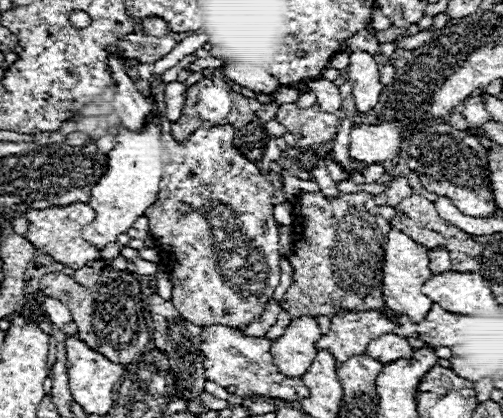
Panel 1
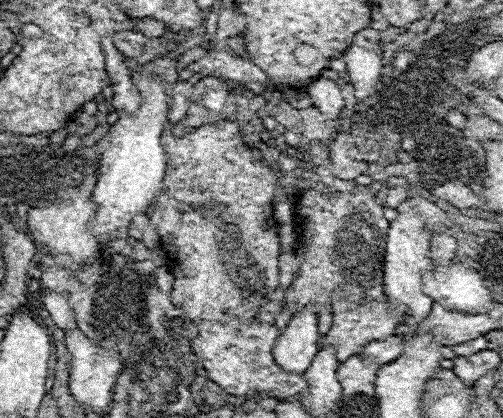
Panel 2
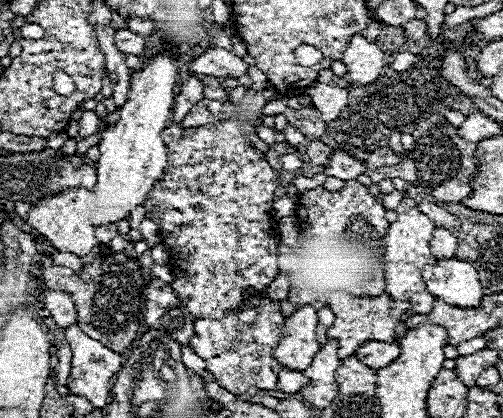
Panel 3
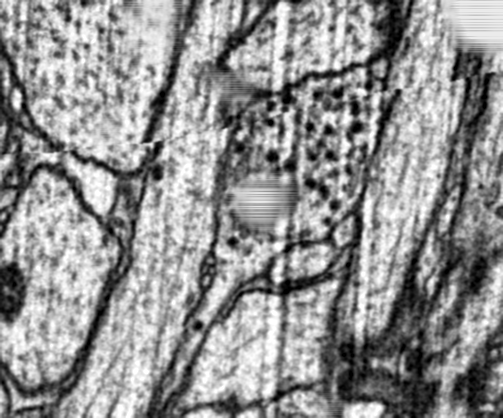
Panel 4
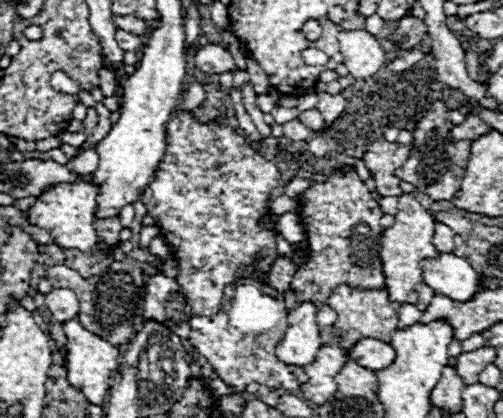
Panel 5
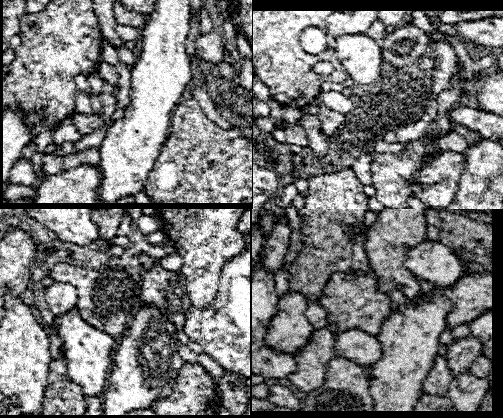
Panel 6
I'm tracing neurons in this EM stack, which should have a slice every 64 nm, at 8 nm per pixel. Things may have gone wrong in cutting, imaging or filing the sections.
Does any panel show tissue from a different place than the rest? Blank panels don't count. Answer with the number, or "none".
4

